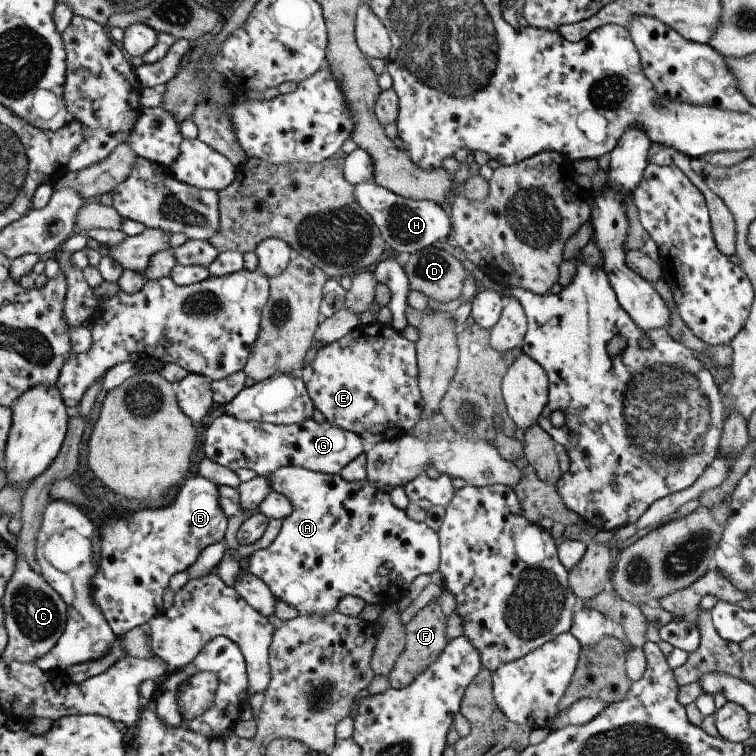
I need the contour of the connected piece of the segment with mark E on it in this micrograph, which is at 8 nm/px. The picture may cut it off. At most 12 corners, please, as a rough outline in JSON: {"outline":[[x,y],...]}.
{"outline":[[357,327],[301,377],[367,447],[421,420],[415,342]]}

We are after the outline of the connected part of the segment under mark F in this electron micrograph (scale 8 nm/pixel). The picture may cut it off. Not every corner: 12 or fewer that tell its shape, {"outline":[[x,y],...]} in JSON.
{"outline":[[438,600],[405,628],[405,647],[392,665],[393,689],[408,686],[446,648]]}

